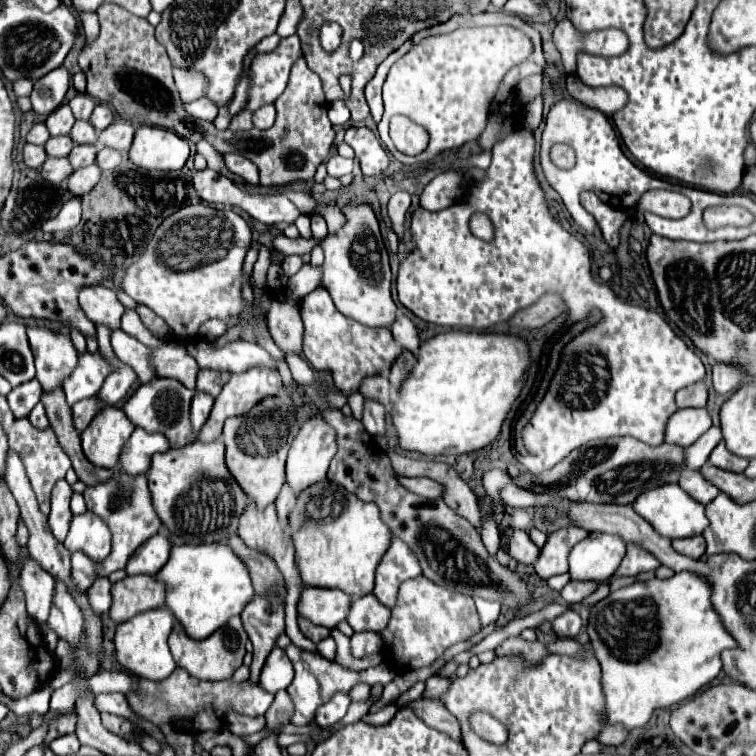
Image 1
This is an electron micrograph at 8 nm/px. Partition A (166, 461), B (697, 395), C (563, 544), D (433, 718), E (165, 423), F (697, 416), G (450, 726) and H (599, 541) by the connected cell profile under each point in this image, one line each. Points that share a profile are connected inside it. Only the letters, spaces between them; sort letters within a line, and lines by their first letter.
A
B
C
D G
E
F
H

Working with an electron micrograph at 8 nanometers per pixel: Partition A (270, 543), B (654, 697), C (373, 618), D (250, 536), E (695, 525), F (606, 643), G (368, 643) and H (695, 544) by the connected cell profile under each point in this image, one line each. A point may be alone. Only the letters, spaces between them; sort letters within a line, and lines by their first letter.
A D
B F
C
E
G
H

